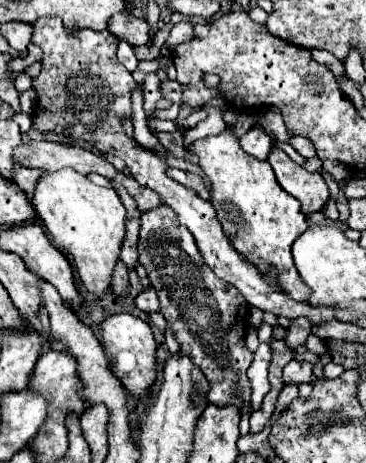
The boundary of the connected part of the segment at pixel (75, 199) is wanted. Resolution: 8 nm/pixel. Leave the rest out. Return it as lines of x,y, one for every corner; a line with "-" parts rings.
62,168
42,174
32,204
36,214
44,220
54,244
74,258
82,284
90,292
102,294
110,286
112,268
120,258
118,252
126,232
126,208
116,190
96,186
84,174
78,174
72,168

